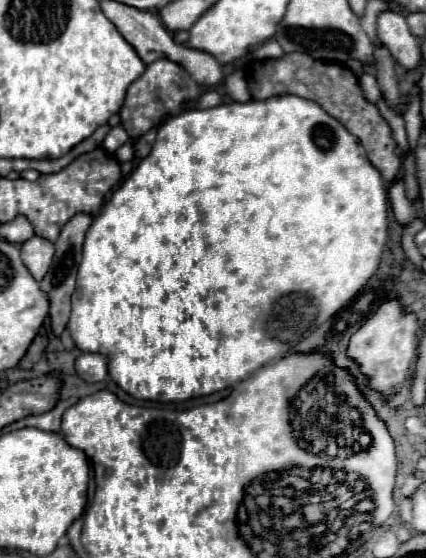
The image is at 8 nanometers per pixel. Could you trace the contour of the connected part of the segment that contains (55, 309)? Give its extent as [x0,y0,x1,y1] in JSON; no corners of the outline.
[39,213,93,337]

